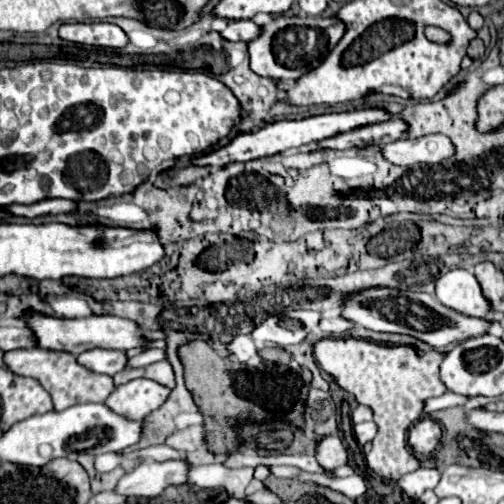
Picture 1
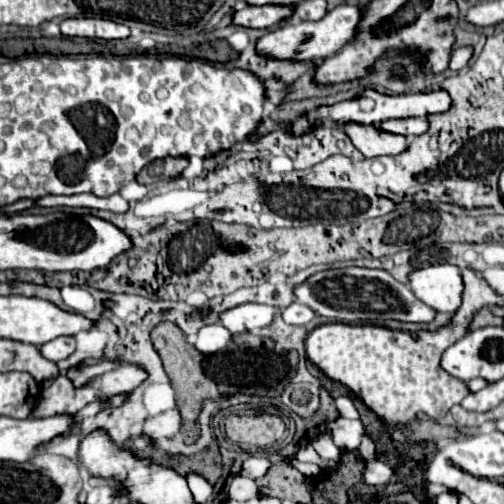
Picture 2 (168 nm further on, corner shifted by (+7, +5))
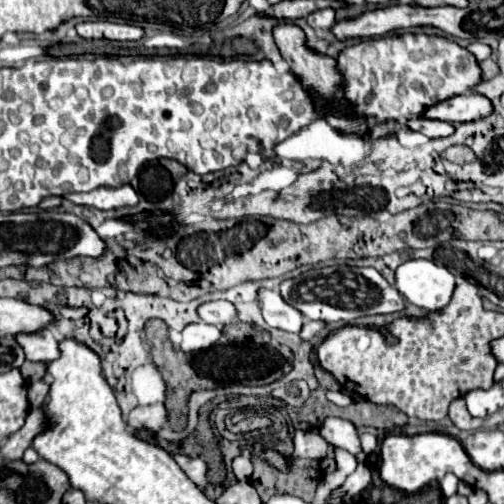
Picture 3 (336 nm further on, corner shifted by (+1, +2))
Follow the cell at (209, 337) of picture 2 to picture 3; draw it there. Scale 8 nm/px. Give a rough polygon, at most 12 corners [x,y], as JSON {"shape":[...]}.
{"shape":[[189,323],[179,349],[199,351],[215,345],[223,333],[215,325]]}

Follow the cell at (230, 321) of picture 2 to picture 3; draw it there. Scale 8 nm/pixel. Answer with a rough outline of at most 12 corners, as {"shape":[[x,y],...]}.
{"shape":[[207,301],[197,307],[203,323],[223,329],[237,321],[229,301]]}

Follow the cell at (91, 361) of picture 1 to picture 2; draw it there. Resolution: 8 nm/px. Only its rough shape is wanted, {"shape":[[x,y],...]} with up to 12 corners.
{"shape":[[61,336],[39,346],[47,360],[59,362],[75,352],[75,338]]}

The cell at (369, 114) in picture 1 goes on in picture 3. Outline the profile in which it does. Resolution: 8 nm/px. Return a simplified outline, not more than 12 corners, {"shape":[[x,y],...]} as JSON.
{"shape":[[463,93],[425,111],[425,117],[465,123],[487,117],[493,105]]}

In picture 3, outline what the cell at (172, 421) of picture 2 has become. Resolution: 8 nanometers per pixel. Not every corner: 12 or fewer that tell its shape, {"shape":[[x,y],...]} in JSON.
{"shape":[[161,403],[135,407],[127,423],[139,431],[159,431],[167,423]]}

